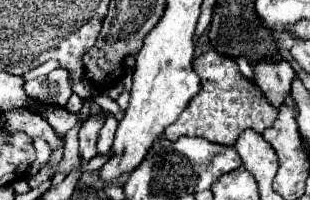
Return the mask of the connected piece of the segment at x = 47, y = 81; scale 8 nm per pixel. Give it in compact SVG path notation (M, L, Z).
M55 69L49 75L27 81L25 91L31 99L37 99L41 103L53 103L59 107L65 107L67 99L73 93L69 85L69 75L63 69Z

